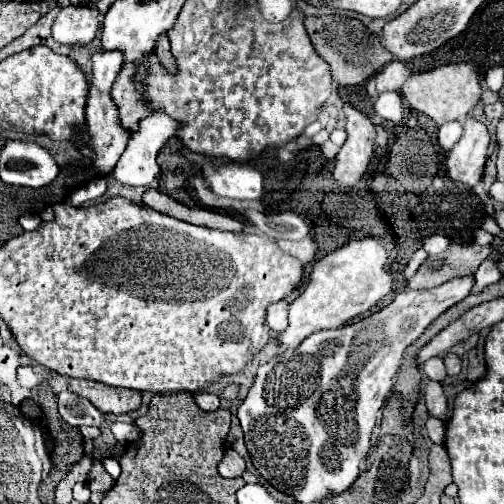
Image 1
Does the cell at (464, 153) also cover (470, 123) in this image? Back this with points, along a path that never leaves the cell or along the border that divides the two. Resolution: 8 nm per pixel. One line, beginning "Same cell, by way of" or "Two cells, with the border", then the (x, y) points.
Same cell, by way of (469, 138)

